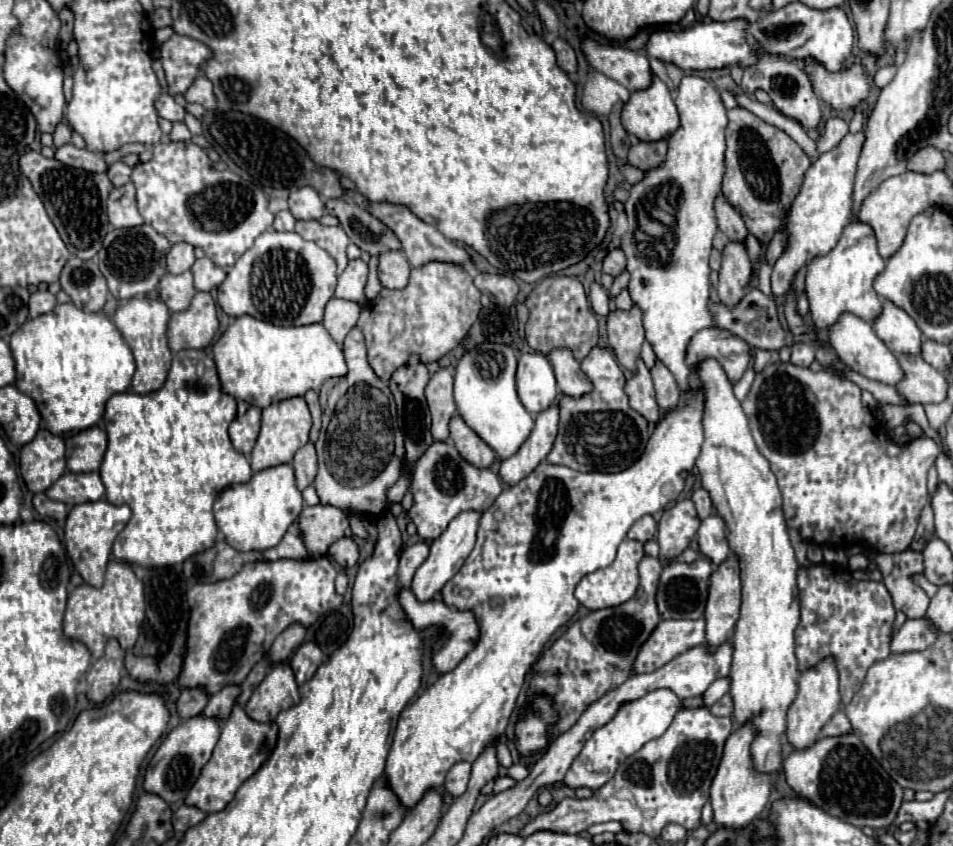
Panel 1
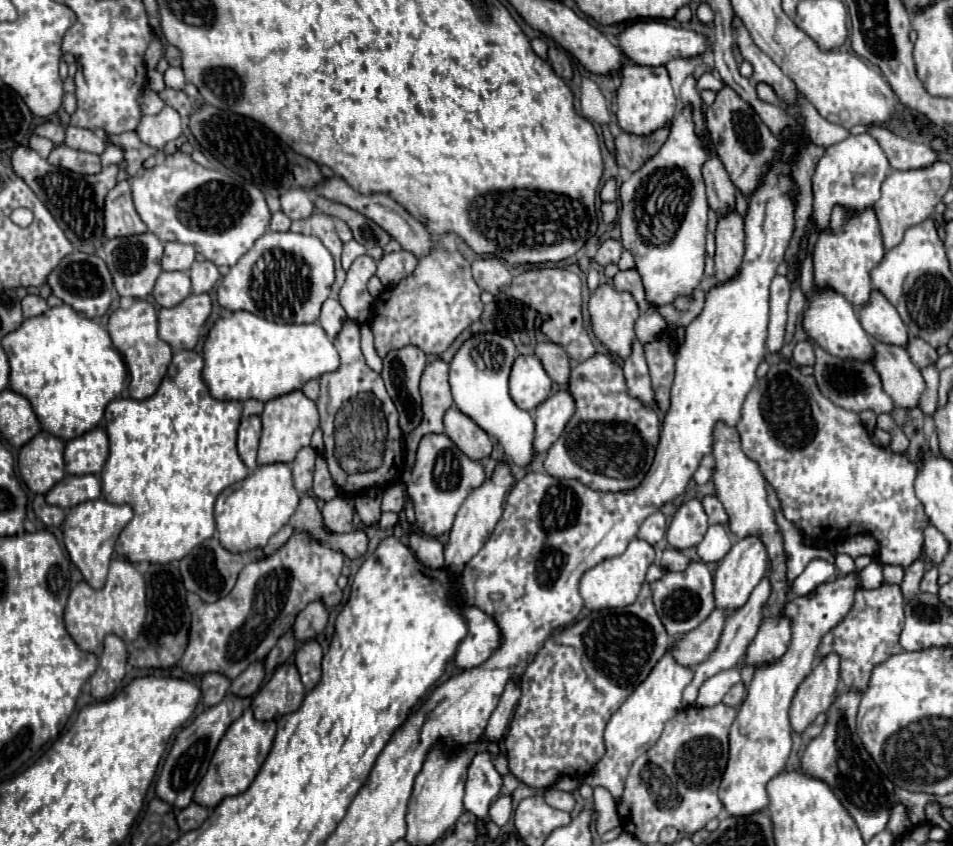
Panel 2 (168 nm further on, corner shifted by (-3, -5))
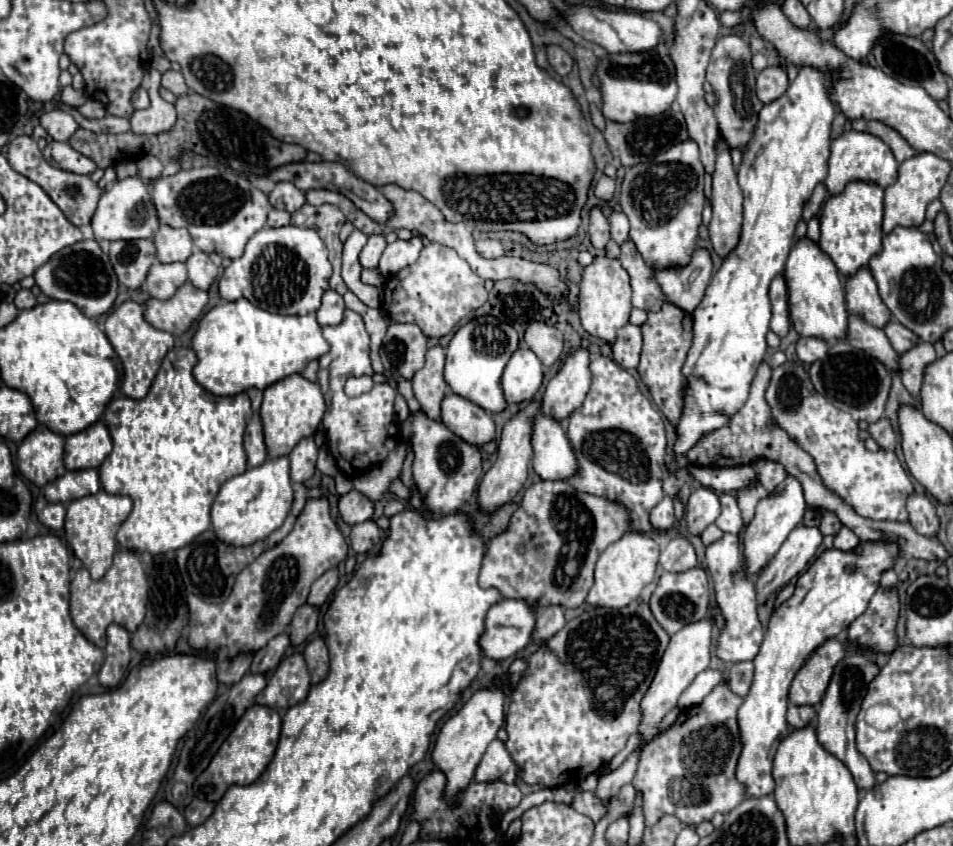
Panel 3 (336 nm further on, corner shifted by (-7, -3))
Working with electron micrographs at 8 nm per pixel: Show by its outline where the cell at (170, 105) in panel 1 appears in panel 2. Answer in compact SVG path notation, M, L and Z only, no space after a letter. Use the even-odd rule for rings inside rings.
M145 89L141 99L139 99L139 105L141 105L141 111L143 115L157 115L163 107L165 107L165 101L151 89Z

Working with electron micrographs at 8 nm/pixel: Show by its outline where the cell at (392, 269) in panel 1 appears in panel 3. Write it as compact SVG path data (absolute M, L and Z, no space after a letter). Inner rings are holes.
M415 235L407 241L397 239L393 243L389 243L381 255L381 263L379 263L379 271L383 277L391 277L395 273L399 273L399 269L411 265L417 261L419 253L421 253L421 237Z

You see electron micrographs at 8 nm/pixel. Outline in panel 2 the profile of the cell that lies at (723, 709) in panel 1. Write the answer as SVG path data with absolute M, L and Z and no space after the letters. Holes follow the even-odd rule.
M737 683L725 697L723 697L723 703L729 705L729 707L739 707L743 701L743 683Z

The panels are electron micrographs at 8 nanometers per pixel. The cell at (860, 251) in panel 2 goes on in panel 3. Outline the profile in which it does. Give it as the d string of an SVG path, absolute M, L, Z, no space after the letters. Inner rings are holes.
M849 181L841 193L831 195L823 203L823 209L821 209L821 239L819 239L819 247L833 259L833 263L839 269L839 273L845 275L845 277L849 277L857 269L861 269L863 265L867 265L873 255L881 253L881 247L883 247L881 245L881 239L883 239L881 221L883 221L883 189L877 183L869 183L869 181Z

